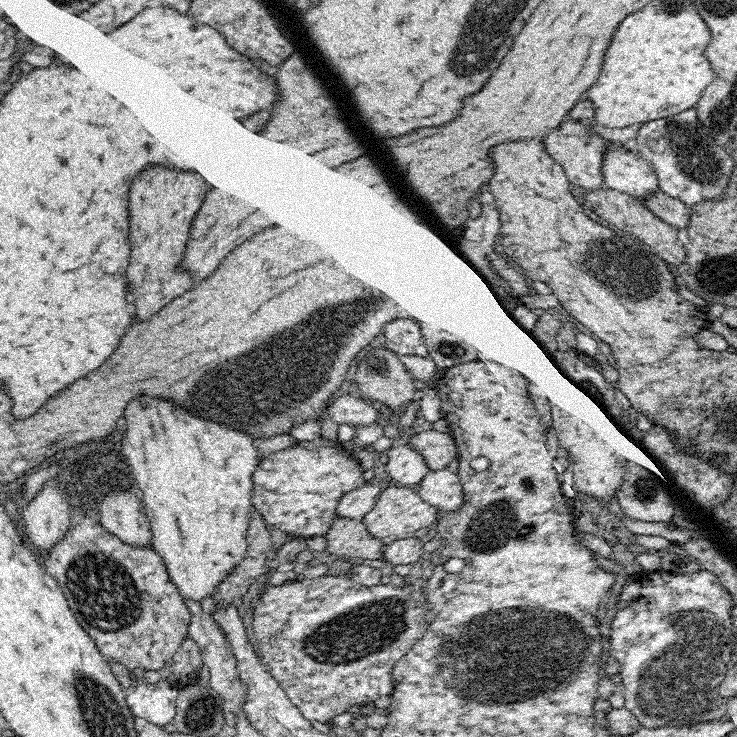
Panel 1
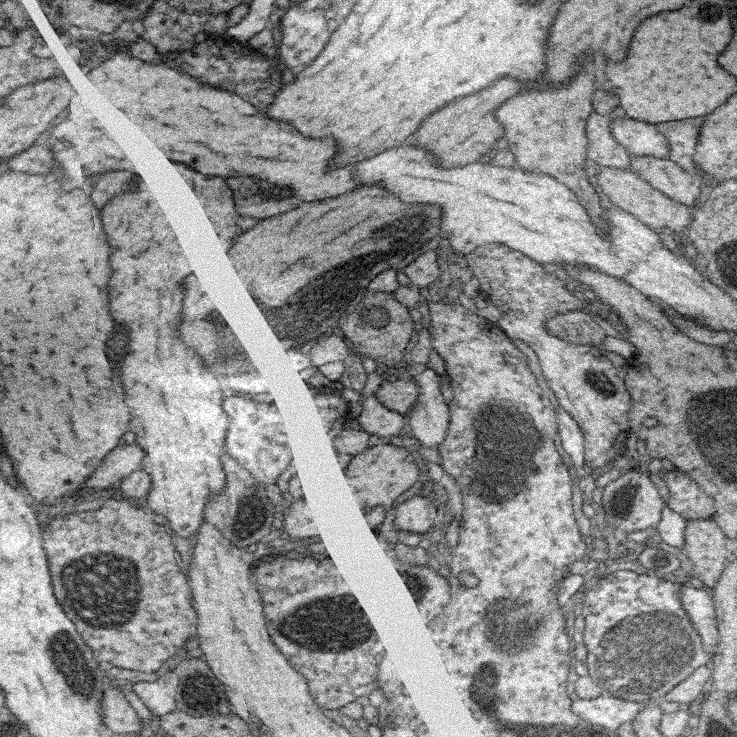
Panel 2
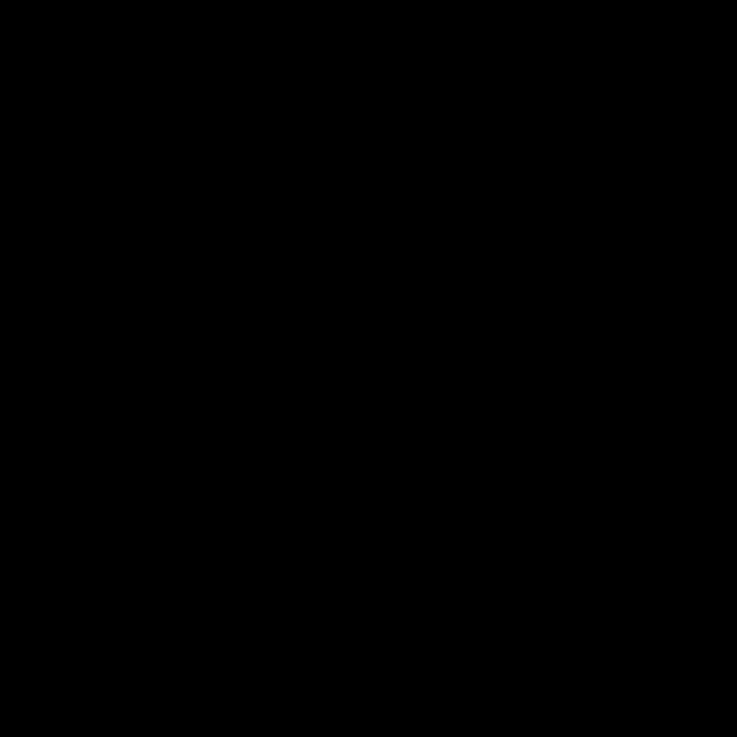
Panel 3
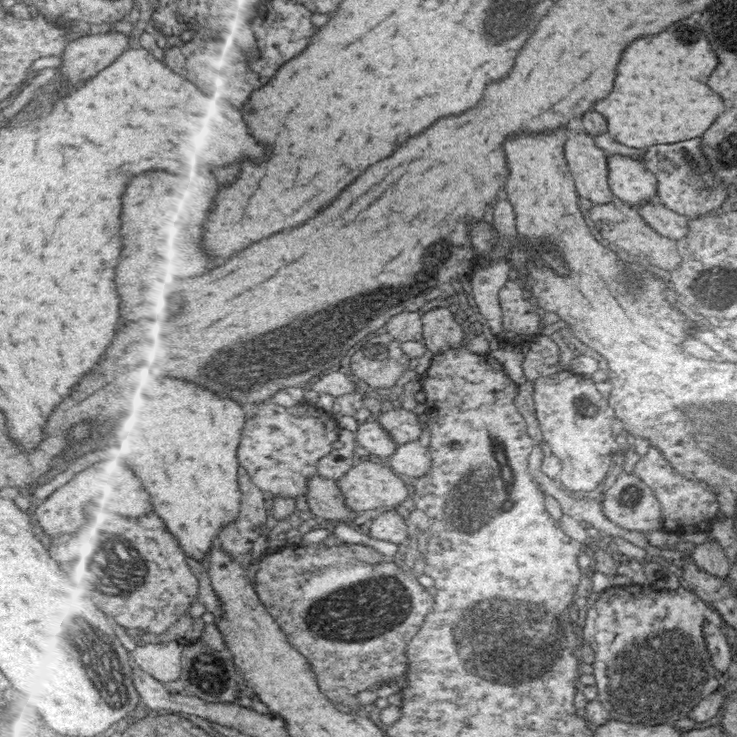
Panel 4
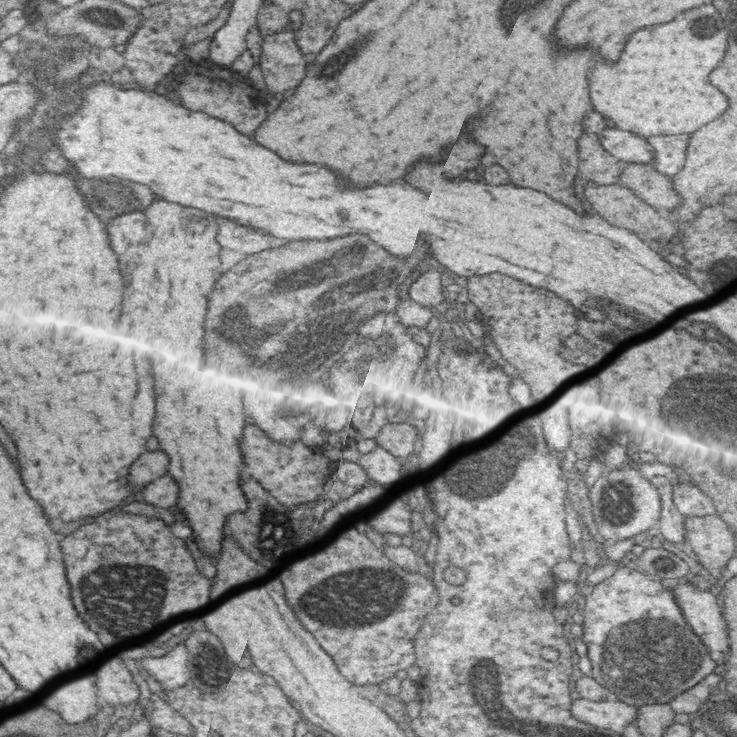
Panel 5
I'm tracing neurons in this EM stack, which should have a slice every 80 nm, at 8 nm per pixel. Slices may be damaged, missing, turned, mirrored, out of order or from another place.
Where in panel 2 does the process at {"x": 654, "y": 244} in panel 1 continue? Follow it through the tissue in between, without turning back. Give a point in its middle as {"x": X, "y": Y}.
{"x": 626, "y": 190}

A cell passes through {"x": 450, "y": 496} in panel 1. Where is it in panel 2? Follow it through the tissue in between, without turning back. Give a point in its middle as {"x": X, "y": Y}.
{"x": 429, "y": 424}

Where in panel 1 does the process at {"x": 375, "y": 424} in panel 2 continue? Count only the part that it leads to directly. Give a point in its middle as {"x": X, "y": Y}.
{"x": 404, "y": 466}

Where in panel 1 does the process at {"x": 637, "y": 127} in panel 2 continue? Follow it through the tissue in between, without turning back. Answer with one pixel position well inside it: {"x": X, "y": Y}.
{"x": 622, "y": 170}

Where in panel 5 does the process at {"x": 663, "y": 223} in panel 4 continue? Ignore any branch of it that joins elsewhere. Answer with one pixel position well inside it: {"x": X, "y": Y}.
{"x": 655, "y": 188}

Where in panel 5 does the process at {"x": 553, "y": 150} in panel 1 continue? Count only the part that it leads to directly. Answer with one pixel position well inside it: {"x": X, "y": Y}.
{"x": 595, "y": 164}

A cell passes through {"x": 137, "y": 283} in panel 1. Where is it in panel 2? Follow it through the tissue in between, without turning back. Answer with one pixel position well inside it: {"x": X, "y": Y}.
{"x": 161, "y": 238}

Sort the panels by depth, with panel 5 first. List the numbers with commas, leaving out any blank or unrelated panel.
5, 2, 4, 1

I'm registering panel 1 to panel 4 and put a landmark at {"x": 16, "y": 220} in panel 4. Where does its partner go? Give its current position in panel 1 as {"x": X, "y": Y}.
{"x": 29, "y": 237}

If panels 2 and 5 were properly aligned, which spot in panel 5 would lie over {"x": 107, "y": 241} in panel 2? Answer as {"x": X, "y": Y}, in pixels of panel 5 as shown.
{"x": 116, "y": 251}

